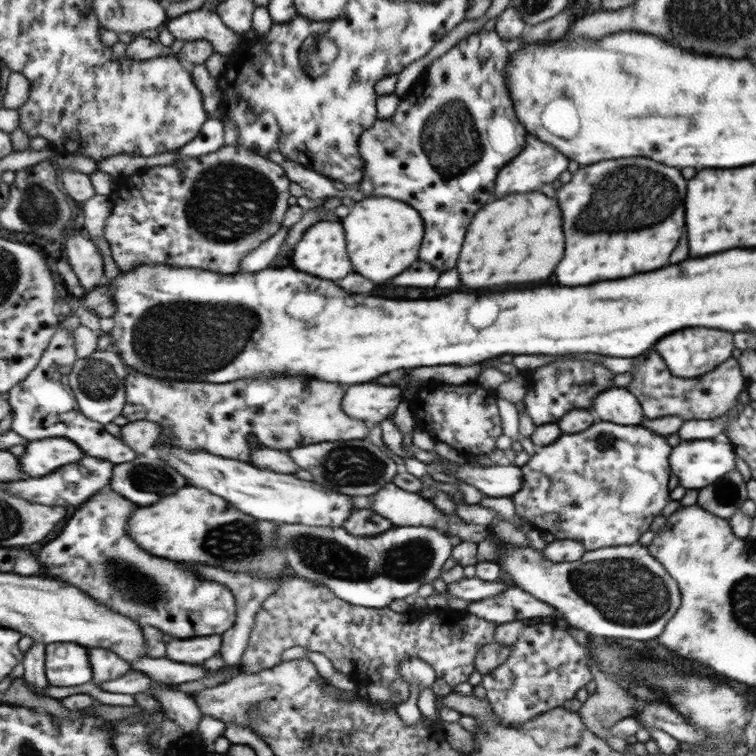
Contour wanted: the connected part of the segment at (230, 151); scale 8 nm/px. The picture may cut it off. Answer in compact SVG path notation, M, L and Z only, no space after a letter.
M224 145L216 152L205 154L200 158L188 159L183 163L174 163L173 165L158 165L136 174L123 174L120 177L119 187L112 195L112 200L115 202L114 212L108 219L106 225L105 237L113 246L113 255L119 267L123 271L129 271L137 266L150 264L165 264L174 265L184 268L199 268L207 271L224 273L225 275L233 275L239 272L241 268L241 260L247 254L250 254L255 248L258 248L264 240L268 240L272 234L278 232L282 221L284 220L286 210L288 210L288 186L290 179L284 174L284 169L266 158L262 158L259 153L252 152L251 149L245 149L242 145Z

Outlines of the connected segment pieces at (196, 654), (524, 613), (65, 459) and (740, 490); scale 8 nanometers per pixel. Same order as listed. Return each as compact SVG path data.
M202 636L202 638L192 638L192 640L174 640L168 646L168 656L176 662L186 662L186 664L204 664L208 658L216 656L222 651L222 636Z
M511 586L498 596L469 602L466 611L498 626L506 622L526 621L554 614L558 616L557 610L551 604L516 586Z
M66 438L31 441L26 448L27 452L21 462L24 470L36 480L50 475L52 470L78 464L86 456L75 440Z
M737 470L699 490L697 505L716 516L730 519L748 499L747 482Z

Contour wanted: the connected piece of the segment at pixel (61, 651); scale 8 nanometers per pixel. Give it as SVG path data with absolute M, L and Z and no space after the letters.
M80 644L48 646L48 678L52 686L82 686L94 680L90 650Z

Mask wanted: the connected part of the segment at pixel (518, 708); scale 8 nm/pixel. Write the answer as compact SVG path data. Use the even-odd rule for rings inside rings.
M549 624L529 625L511 646L511 654L494 671L482 676L482 686L499 724L508 728L524 724L572 700L580 688L593 680L586 650L568 634L566 628Z

